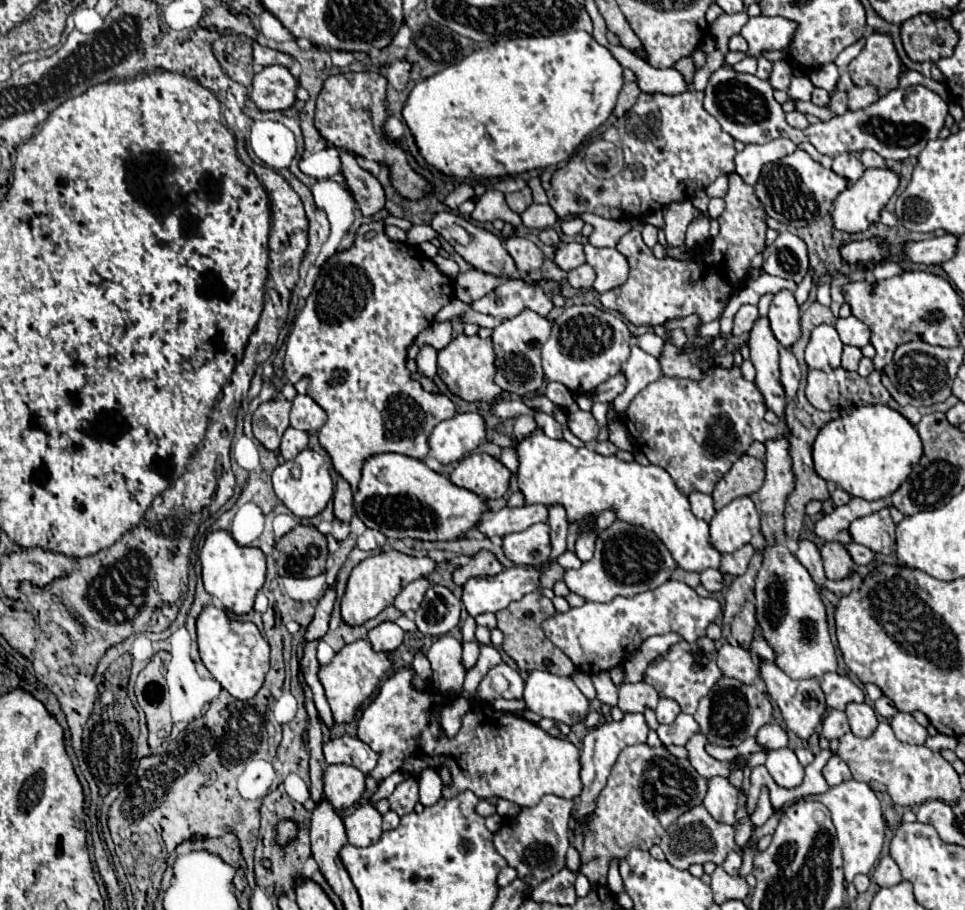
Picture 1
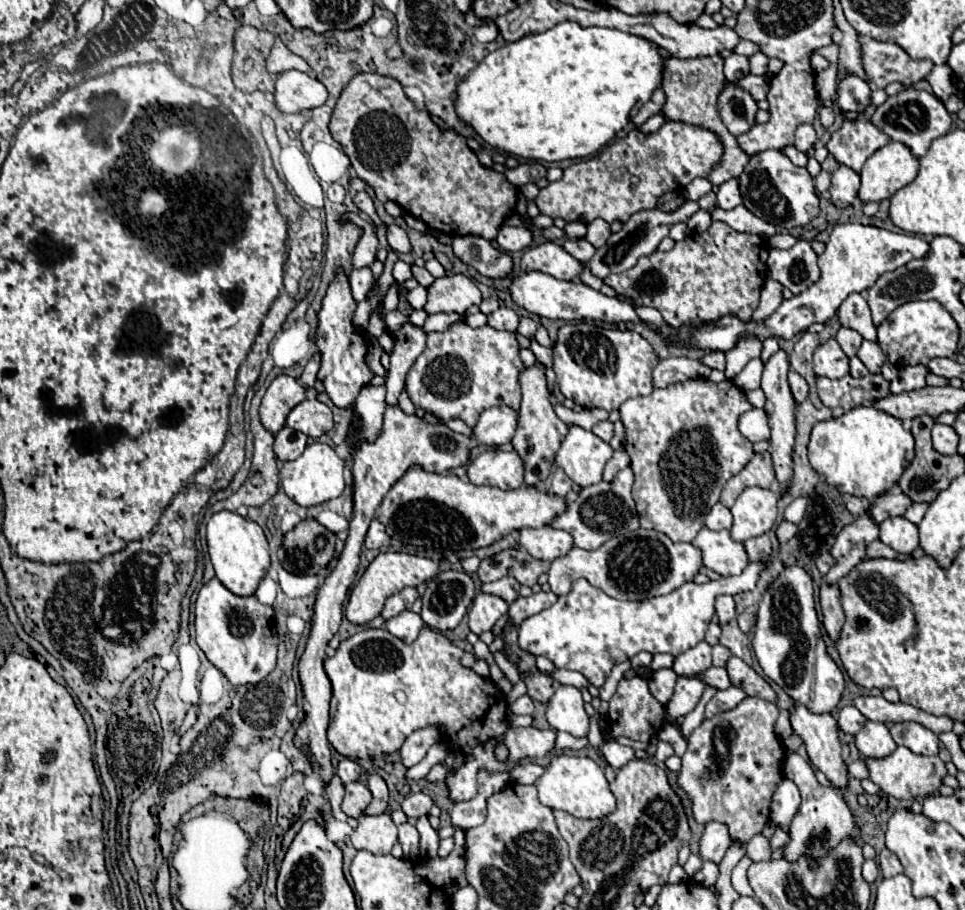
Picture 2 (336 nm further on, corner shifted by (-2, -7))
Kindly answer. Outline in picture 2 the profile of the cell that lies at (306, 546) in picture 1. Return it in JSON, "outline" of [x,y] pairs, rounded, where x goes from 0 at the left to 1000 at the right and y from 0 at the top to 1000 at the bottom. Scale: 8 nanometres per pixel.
{"outline":[[[312,571],[293,591],[293,624],[302,631],[328,631],[347,611],[347,587],[326,574]]]}

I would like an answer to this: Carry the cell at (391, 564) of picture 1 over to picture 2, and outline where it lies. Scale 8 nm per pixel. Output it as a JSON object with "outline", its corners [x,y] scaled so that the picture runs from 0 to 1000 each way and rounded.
{"outline":[[[399,607],[399,609],[393,609],[380,622],[380,626],[372,635],[372,640],[366,644],[366,648],[362,653],[362,664],[360,664],[358,677],[366,686],[380,686],[389,677],[395,675],[397,664],[399,664],[399,659],[405,653],[416,651],[420,644],[434,644],[434,642],[442,640],[445,635],[449,635],[453,629],[455,629],[455,620],[449,618],[447,613],[436,613],[436,611],[420,609],[420,607]]]}

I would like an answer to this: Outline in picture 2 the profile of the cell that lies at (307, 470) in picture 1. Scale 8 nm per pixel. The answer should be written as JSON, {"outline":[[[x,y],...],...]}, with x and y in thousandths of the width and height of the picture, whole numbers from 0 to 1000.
{"outline":[[[324,486],[324,488],[318,488],[316,497],[308,505],[302,505],[302,508],[293,510],[291,534],[293,534],[295,543],[302,549],[306,549],[308,554],[326,556],[326,554],[333,554],[333,552],[339,552],[343,547],[353,545],[353,541],[358,538],[355,512],[358,512],[358,505],[351,503],[341,488]]]}

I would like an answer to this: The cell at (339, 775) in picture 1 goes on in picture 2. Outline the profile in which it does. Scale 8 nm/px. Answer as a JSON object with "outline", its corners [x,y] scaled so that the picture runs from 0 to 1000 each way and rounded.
{"outline":[[[364,859],[358,864],[358,877],[355,877],[355,892],[360,897],[366,897],[366,899],[372,899],[378,888],[382,886],[384,881],[384,870],[378,862],[374,859]]]}

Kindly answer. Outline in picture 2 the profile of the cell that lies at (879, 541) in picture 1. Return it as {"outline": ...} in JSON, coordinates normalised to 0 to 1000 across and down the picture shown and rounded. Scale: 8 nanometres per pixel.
{"outline":[[[919,569],[913,574],[911,593],[932,609],[944,609],[952,600],[952,582],[940,569]]]}

